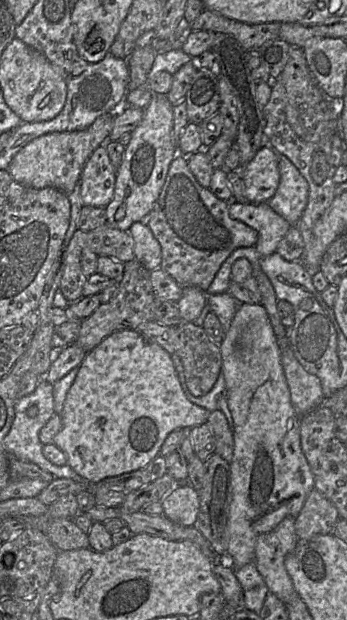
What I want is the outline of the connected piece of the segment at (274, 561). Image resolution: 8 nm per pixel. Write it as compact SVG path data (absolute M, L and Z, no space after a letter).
M284 518L272 531L261 534L255 546L255 565L270 593L288 604L298 595L284 561L298 543L295 518Z

